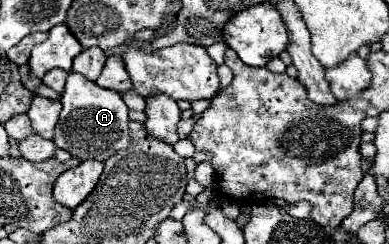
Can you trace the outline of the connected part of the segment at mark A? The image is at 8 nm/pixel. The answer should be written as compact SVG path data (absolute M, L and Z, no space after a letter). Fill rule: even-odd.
M69 72L61 102L63 102L63 110L53 136L53 144L57 148L67 150L71 152L71 156L77 156L81 160L95 158L105 162L115 152L127 148L127 142L131 142L127 128L129 108L125 106L125 102L117 92L97 86L95 82L83 78L83 74Z

